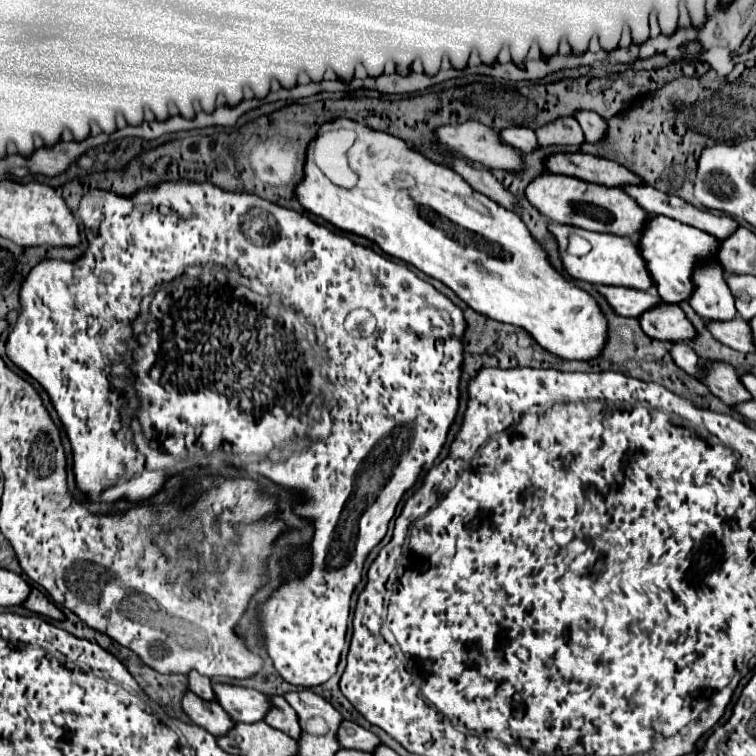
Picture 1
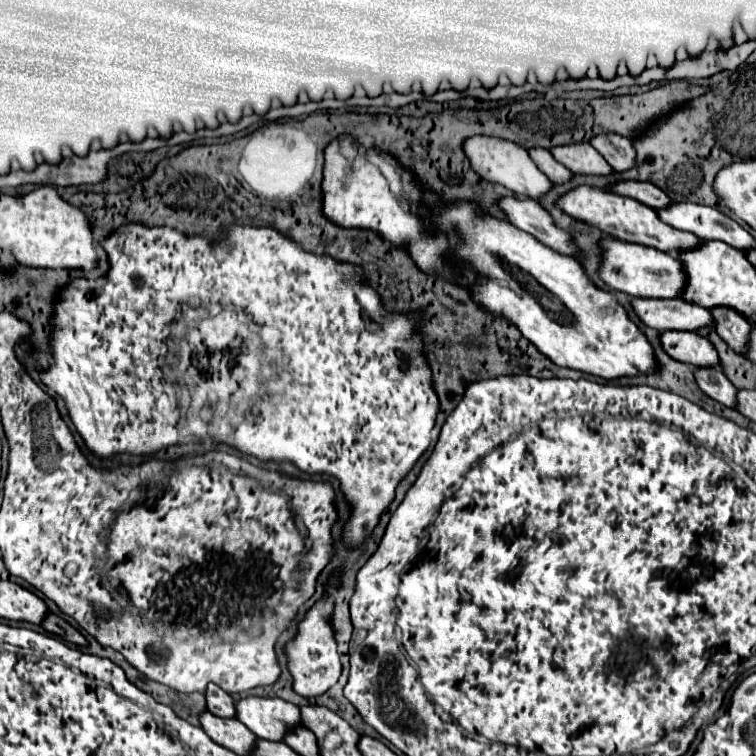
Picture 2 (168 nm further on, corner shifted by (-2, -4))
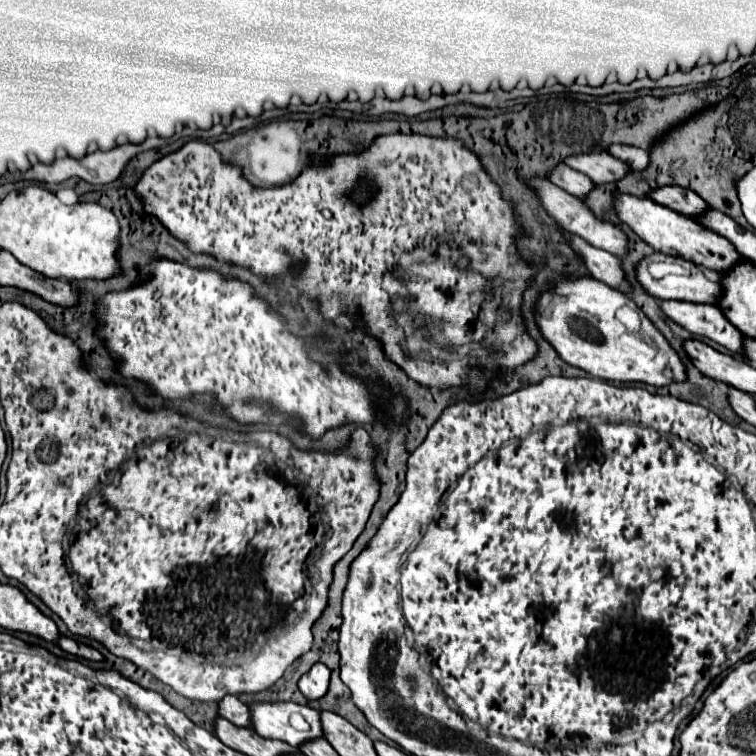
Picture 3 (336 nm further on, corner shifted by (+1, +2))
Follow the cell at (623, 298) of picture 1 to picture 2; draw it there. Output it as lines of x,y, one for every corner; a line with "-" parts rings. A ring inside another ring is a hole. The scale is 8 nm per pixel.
681,297
677,299
633,299
633,309
641,317
641,321
657,331
699,331
703,327
715,329
713,315
705,307
697,307
693,303
683,301

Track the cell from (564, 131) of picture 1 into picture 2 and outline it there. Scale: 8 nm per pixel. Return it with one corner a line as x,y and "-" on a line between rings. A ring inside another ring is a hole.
589,143
553,147
551,153
559,163
563,163
575,175
611,175
613,173
609,163

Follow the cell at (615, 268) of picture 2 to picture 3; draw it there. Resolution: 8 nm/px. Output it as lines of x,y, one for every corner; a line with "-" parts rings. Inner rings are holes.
650,253
646,255
638,265
636,265
636,279
638,283
656,299
680,299
680,301
692,301
692,303
716,303
720,295
720,285
716,281
710,281
698,267
694,271
694,263
682,259
682,257
672,257
664,253
-
650,261
668,261
668,263
678,263
690,271
686,277
678,275
666,275
662,279
654,279
646,265

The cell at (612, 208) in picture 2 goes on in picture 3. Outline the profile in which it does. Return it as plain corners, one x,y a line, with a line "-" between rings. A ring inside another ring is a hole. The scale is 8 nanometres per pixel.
616,193
614,195
614,211
622,223
626,223
644,243
648,243
654,251
676,255
686,261
692,261
696,265
702,265
712,271
726,271
730,269
738,259
742,259
736,249
726,241
724,237
702,229
702,225
690,221
690,217
682,217
680,213
674,213
672,209
654,203
648,197
636,197
628,193

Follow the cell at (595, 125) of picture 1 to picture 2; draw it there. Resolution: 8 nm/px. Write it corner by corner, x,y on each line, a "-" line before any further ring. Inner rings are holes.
597,135
591,145
605,157
605,161
619,173
635,167
635,147
633,141
621,135

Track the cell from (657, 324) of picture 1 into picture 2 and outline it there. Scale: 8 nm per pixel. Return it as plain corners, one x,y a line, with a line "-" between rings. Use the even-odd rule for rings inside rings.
665,331
661,335
663,349
677,361
689,363
695,367
719,367
717,349
697,333
689,331

